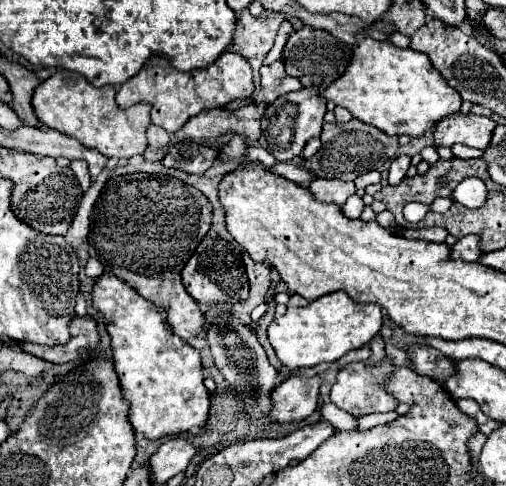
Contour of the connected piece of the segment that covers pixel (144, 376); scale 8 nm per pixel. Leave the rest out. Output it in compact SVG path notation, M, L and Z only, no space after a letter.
M105 272L93 286L93 306L105 314L107 332L111 336L111 350L115 360L115 370L121 380L123 396L129 400L129 422L135 432L141 432L149 440L163 436L175 436L189 432L191 428L205 428L209 418L209 392L203 384L203 368L199 350L191 348L179 336L173 334L171 326L165 322L163 314L145 298L141 298L127 282Z

